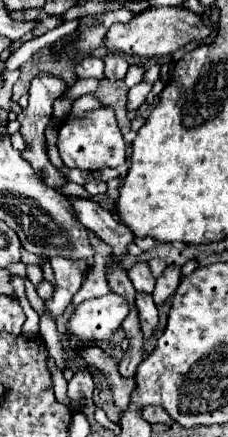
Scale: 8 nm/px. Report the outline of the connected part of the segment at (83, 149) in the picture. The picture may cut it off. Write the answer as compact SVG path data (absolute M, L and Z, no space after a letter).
M100 108L84 116L82 120L76 120L74 116L68 116L62 120L62 126L58 130L56 146L60 150L60 158L70 168L80 170L96 170L96 168L116 168L126 162L126 142L116 126L114 112L110 108Z

